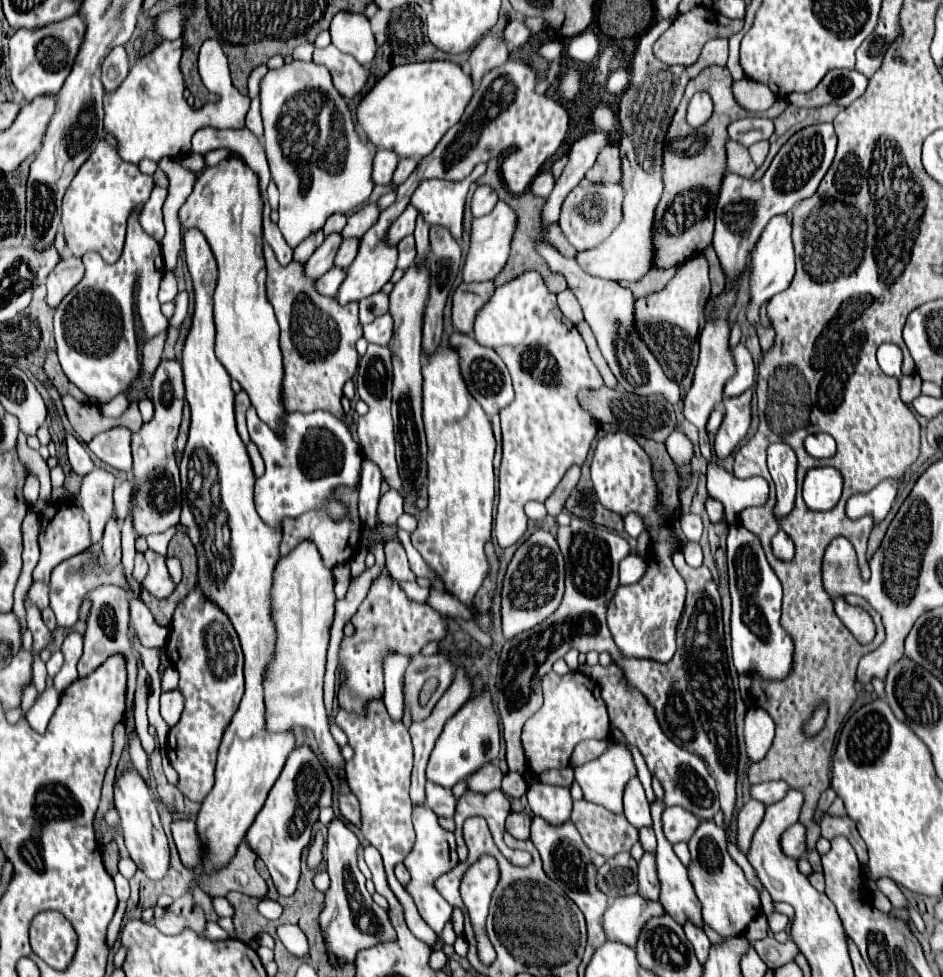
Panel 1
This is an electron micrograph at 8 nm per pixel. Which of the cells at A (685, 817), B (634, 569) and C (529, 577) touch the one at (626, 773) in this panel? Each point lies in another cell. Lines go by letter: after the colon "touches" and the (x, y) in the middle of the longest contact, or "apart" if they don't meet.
A: apart
B: apart
C: apart

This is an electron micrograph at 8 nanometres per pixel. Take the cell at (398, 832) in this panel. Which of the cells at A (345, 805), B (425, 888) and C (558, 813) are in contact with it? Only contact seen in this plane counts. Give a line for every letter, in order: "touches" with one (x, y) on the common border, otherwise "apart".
A: touches (359, 805)
B: touches (419, 912)
C: apart

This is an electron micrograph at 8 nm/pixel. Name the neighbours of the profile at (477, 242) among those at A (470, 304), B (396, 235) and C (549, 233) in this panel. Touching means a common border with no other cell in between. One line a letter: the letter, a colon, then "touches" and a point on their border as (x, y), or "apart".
A: touches (476, 281)
B: apart
C: touches (512, 237)

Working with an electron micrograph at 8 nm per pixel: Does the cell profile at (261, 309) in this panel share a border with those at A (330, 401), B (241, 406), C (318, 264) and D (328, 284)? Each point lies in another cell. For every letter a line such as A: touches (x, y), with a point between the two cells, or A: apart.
A: touches (278, 326)
B: touches (248, 397)
C: apart
D: apart

